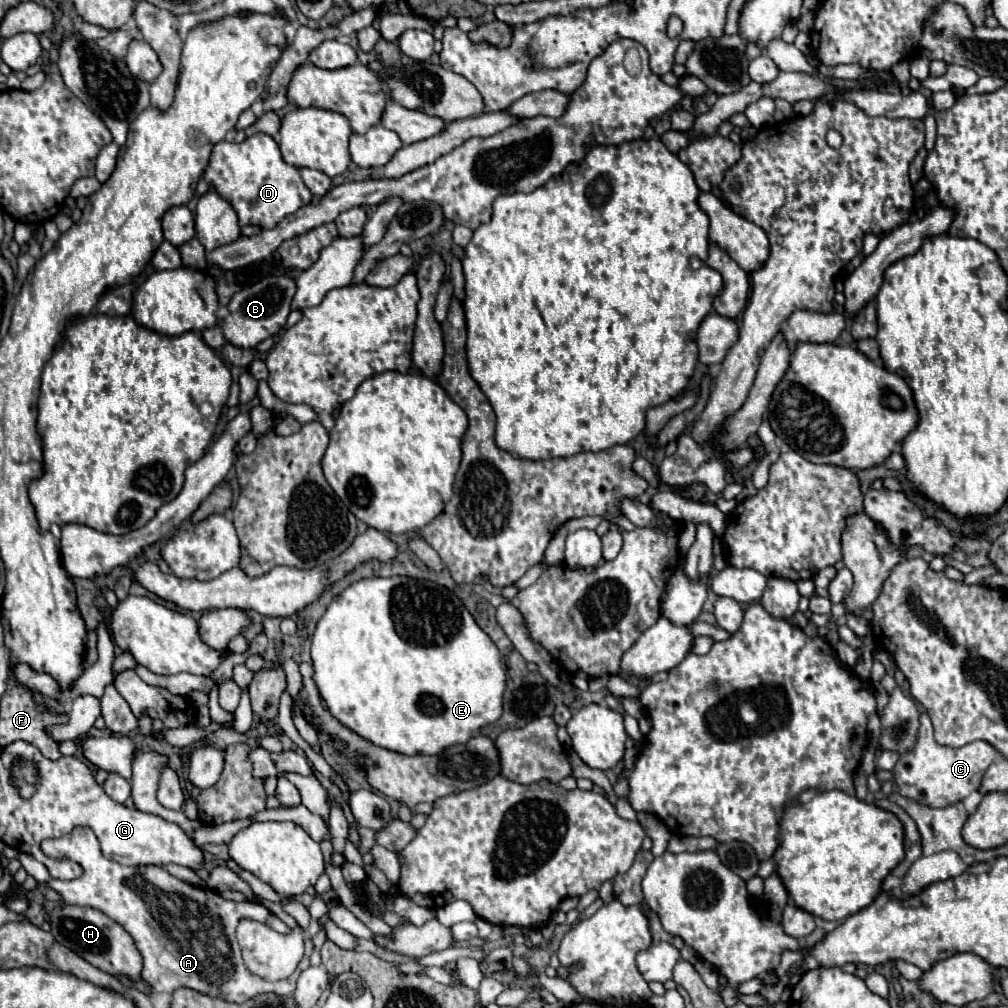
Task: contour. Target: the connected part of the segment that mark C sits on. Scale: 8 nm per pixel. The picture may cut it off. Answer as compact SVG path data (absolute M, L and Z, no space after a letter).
M921 713L919 739L913 751L899 757L893 773L899 793L911 797L929 807L947 807L957 801L963 801L969 793L979 791L983 773L999 757L999 751L985 741L973 741L965 747L945 747L939 745L933 737L933 725L927 713Z

